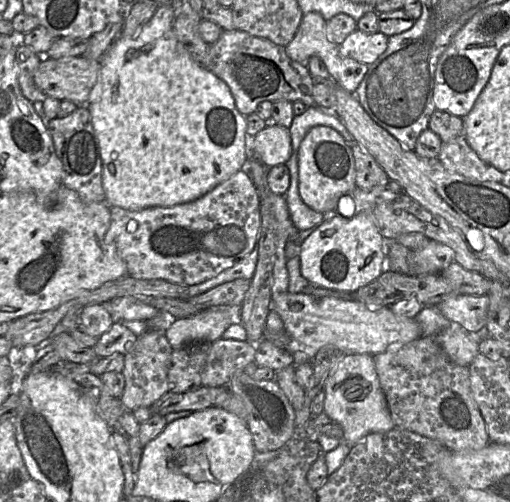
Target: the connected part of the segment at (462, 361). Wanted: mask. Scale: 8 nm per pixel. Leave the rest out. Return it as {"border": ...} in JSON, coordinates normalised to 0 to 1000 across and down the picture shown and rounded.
{"border":[[[882,645],[855,669],[869,699],[896,727],[920,731],[939,703],[937,667],[914,661],[896,645]]]}

